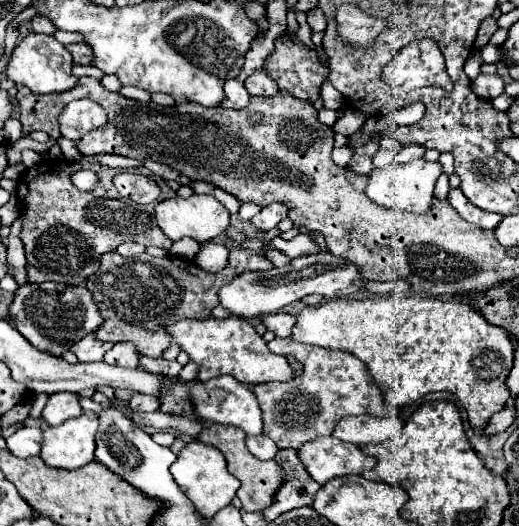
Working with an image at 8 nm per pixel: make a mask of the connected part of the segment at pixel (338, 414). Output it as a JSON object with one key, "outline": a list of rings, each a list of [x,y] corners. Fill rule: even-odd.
{"outline":[[[274,337],[268,343],[268,347],[274,353],[292,355],[294,359],[298,359],[298,361],[304,363],[302,375],[294,377],[288,383],[260,383],[260,385],[252,387],[252,391],[254,391],[254,395],[256,395],[256,399],[260,403],[260,409],[262,409],[264,435],[270,437],[278,445],[278,449],[300,449],[308,441],[314,441],[314,439],[324,437],[324,435],[332,435],[336,423],[342,417],[358,417],[358,415],[382,417],[384,415],[384,397],[382,397],[382,391],[372,381],[366,365],[360,359],[356,359],[354,355],[344,353],[344,351],[330,351],[330,349],[322,349],[322,347],[314,347],[314,345],[304,345],[304,343],[294,341],[292,337],[286,337],[286,339]],[[284,397],[288,397],[290,403],[284,403]],[[298,397],[310,397],[316,403],[296,403],[294,399],[298,399]]]}

